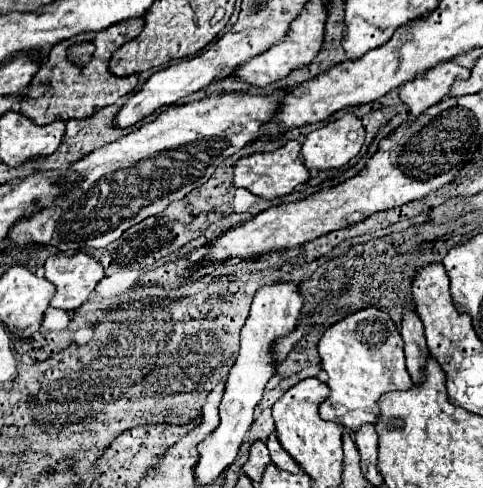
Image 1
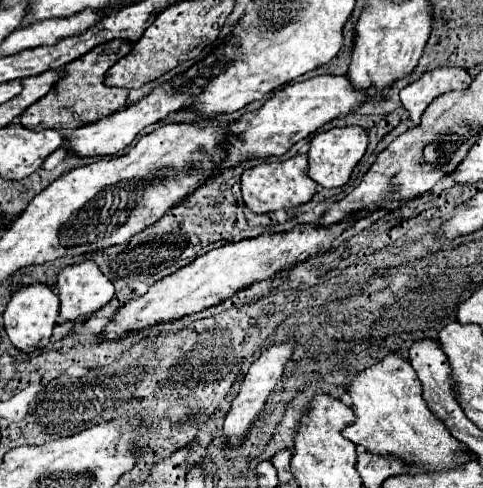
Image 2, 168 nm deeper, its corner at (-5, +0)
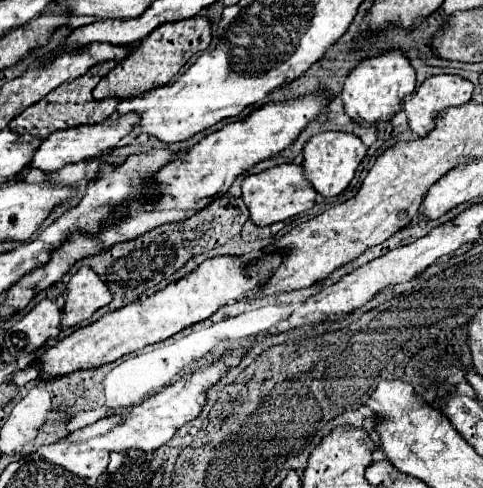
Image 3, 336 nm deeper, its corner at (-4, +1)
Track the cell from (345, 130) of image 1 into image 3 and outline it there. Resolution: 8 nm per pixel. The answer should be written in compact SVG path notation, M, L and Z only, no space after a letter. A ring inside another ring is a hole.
M326 131L314 135L306 145L304 145L304 173L308 183L316 193L322 197L334 197L340 195L352 181L356 167L362 163L366 157L366 145L352 133L342 133L342 131Z

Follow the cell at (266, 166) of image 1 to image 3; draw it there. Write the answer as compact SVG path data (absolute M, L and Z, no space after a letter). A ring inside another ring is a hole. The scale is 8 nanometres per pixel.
M294 163L278 165L264 173L246 177L242 183L242 197L250 211L252 223L258 227L268 227L278 221L286 221L288 217L294 217L302 211L312 209L316 203L316 191L304 179L302 165L294 165Z

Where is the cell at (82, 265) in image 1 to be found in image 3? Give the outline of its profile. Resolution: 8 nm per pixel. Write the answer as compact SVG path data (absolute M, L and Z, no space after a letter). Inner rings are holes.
M80 267L64 291L62 327L76 327L112 301L110 289L90 267Z

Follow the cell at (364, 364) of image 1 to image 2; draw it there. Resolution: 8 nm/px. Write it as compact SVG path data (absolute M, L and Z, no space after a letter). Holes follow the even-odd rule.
M389 352L379 362L357 372L349 380L347 394L353 400L355 422L343 428L343 436L353 444L365 446L375 454L393 454L411 464L423 464L427 470L455 468L467 460L465 446L427 408L413 366L399 352Z

